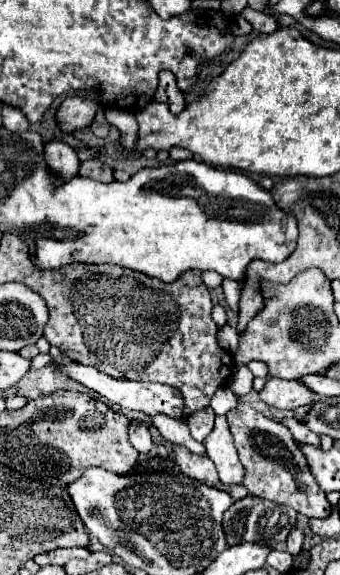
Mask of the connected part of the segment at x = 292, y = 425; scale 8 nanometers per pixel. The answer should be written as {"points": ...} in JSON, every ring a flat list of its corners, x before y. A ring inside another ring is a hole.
{"points":[[284,417,282,421,284,421,284,425,292,431,296,443,312,443,312,445,320,445,318,435,312,433,312,431,308,431,308,427,304,427,304,423,298,421,296,417]]}

